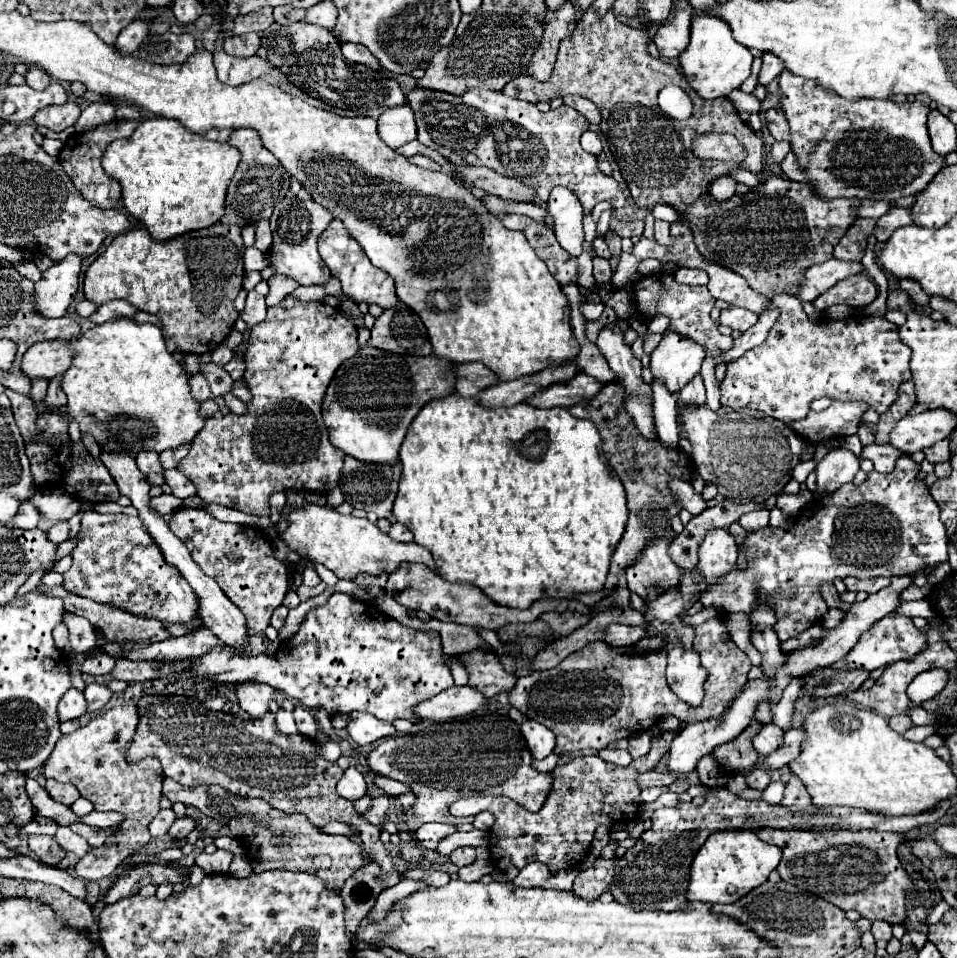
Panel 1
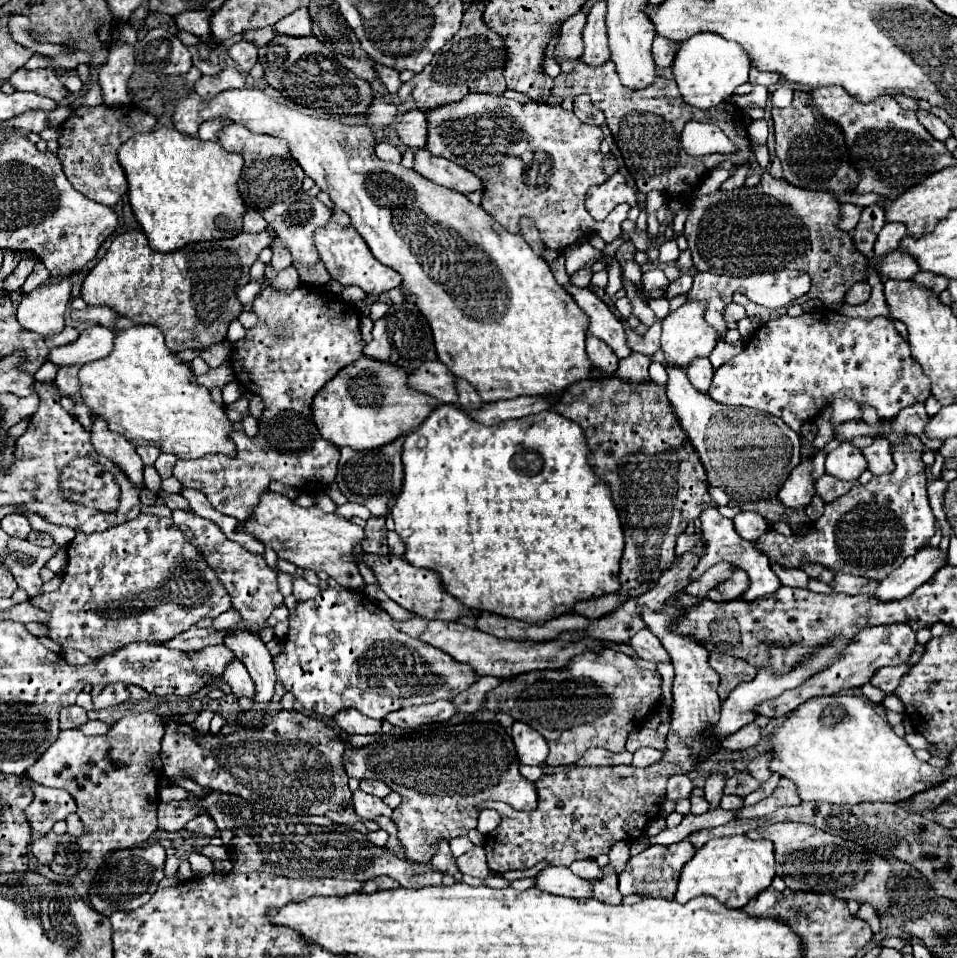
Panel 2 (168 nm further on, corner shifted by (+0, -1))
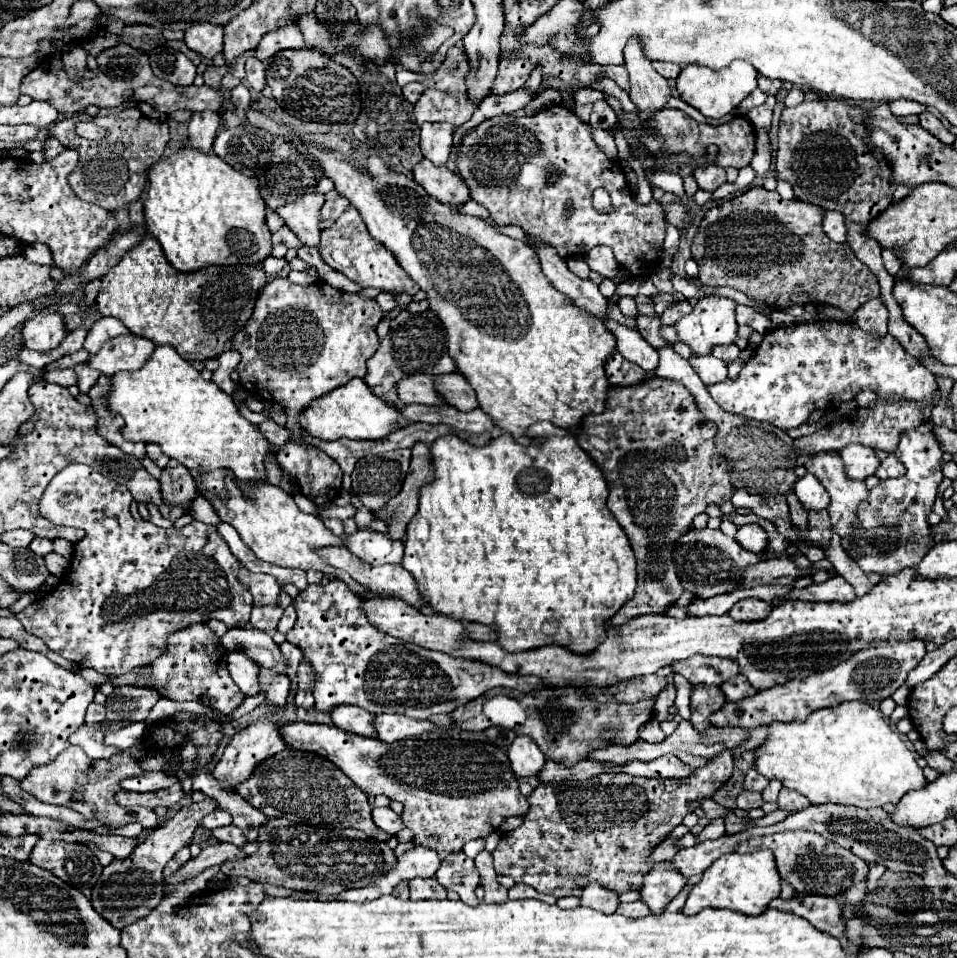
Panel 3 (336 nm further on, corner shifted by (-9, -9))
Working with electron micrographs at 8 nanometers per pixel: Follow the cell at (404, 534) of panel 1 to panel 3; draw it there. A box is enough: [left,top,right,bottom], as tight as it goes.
[347,530,403,564]

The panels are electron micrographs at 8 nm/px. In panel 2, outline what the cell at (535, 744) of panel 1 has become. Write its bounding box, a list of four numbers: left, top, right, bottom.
[510,722,548,766]

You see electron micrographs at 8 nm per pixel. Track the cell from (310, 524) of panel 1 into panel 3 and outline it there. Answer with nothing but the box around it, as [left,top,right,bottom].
[209,482,365,596]

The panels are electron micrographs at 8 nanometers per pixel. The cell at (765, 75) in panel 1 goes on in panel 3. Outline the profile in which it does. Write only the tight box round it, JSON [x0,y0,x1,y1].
[759,76,783,94]

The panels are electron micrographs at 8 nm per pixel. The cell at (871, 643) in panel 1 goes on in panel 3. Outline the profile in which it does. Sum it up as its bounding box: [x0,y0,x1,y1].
[711,640,925,728]

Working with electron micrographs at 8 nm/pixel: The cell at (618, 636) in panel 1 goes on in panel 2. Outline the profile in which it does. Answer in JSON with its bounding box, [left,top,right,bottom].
[628,628,670,662]

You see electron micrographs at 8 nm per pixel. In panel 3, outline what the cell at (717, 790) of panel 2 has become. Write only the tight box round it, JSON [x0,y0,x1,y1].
[697,818,725,840]

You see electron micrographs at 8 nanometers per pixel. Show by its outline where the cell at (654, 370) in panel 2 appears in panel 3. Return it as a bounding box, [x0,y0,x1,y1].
[605,320,659,372]

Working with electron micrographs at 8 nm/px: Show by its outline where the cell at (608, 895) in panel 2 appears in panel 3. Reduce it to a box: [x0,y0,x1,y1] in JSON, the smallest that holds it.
[617,900,649,918]

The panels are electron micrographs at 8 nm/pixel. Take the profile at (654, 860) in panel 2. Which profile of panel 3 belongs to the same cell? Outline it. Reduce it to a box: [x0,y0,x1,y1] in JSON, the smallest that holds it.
[639,860,687,912]

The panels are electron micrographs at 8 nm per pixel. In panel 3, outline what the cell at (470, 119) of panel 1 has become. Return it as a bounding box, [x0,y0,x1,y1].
[455,106,665,276]

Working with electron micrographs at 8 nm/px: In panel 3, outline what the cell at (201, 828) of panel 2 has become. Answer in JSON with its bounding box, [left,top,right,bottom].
[211,824,245,846]

